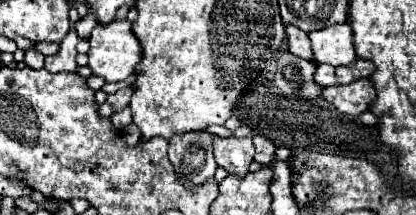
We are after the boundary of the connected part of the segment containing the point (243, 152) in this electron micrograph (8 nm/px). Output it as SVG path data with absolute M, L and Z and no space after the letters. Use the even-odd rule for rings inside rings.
M212 137L214 145L214 157L220 167L224 167L228 173L244 177L248 173L248 167L254 159L254 145L250 137Z

